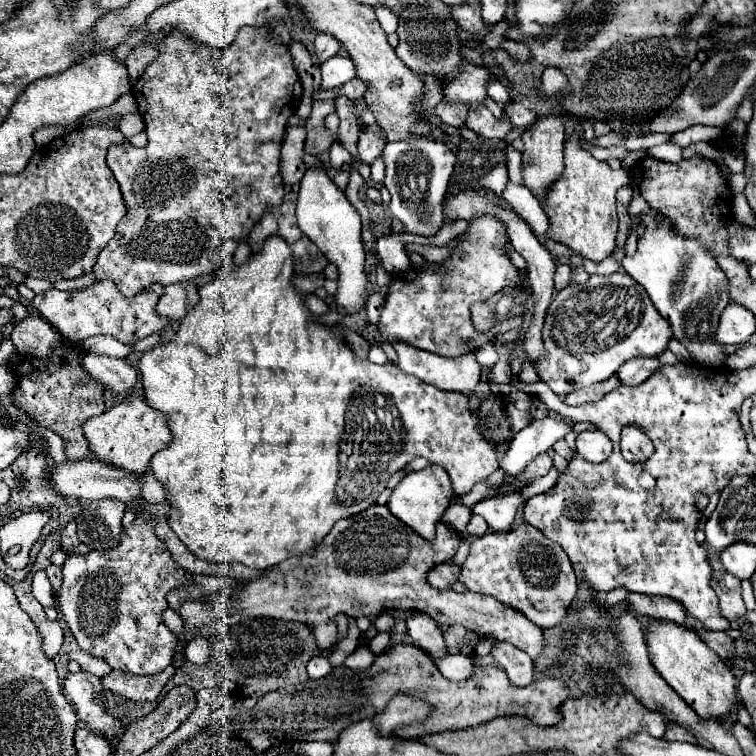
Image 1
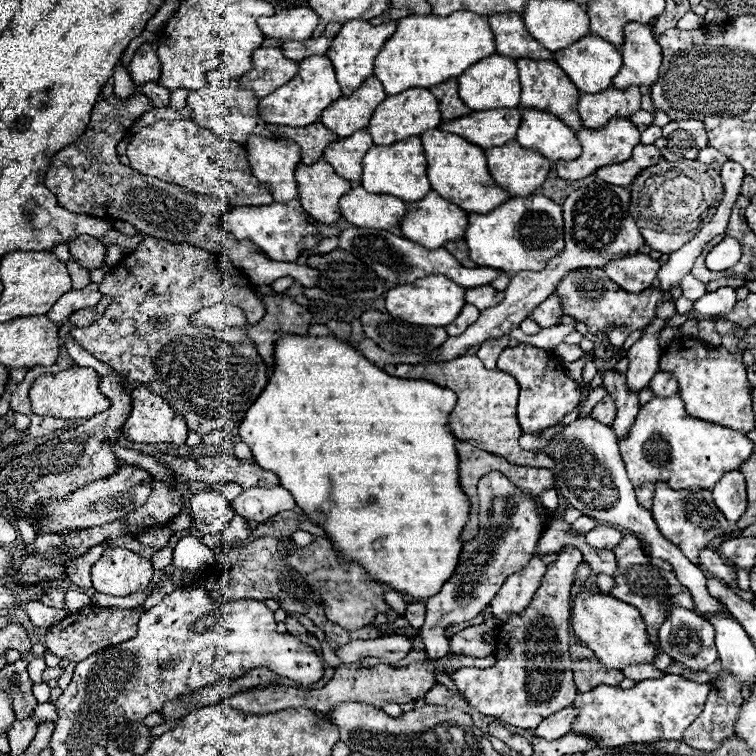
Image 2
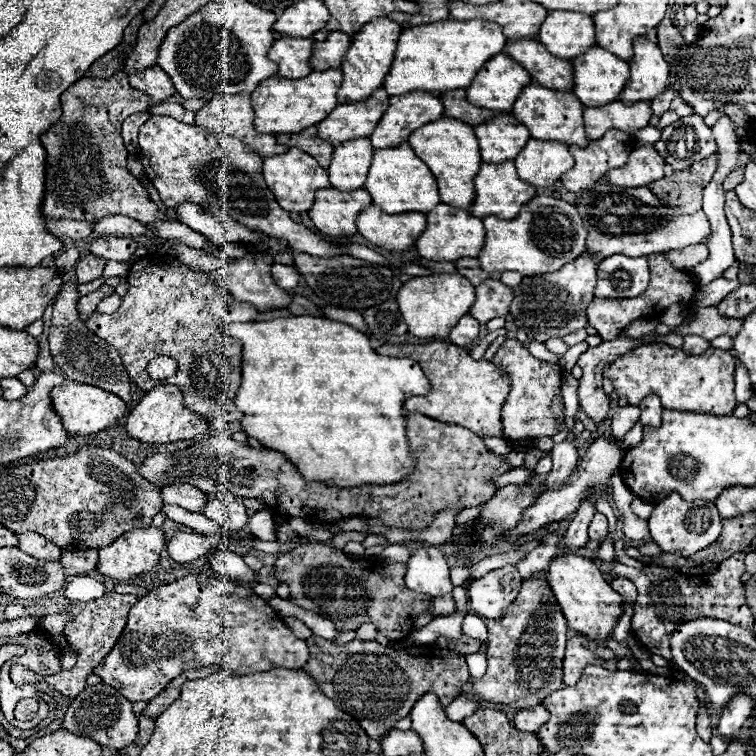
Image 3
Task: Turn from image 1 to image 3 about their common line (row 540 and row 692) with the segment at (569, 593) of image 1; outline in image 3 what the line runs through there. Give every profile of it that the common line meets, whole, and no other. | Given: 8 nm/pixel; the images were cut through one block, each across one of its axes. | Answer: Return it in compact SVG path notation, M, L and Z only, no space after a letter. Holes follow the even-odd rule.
M548 568L522 582L518 598L504 610L500 620L488 620L488 672L482 678L470 678L472 692L494 704L508 704L516 710L542 704L548 692L562 688L562 662L566 650L566 620L548 584Z

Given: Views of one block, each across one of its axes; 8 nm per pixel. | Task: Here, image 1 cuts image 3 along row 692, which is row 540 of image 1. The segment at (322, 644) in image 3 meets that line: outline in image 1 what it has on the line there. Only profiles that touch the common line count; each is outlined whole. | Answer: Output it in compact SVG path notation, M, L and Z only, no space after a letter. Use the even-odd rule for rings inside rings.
M374 504L352 518L336 522L334 530L312 556L304 554L288 558L280 566L272 566L262 572L256 580L240 582L242 588L230 598L227 598L227 592L222 591L213 595L209 602L184 602L178 608L184 622L184 633L178 636L174 654L182 652L186 644L198 636L208 640L220 632L220 626L235 626L249 617L314 622L314 636L320 648L330 648L337 642L335 617L338 612L352 618L370 618L378 616L382 610L420 610L438 624L462 624L466 630L480 636L496 636L496 640L506 640L528 652L530 658L538 658L544 650L542 628L528 622L528 618L524 618L518 610L512 610L492 596L476 592L458 594L454 590L442 592L428 586L426 574L430 564L451 560L459 544L458 532L442 522L436 526L436 540L428 542L404 522L394 518L388 506Z

